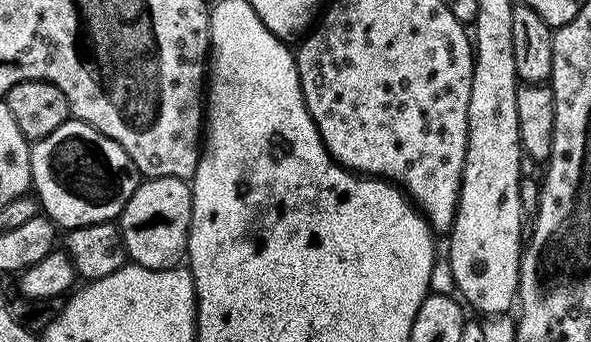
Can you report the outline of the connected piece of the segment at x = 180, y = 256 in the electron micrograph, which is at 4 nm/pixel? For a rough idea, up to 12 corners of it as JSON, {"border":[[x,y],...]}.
{"border":[[141,181],[118,219],[135,265],[185,261],[192,187]]}

